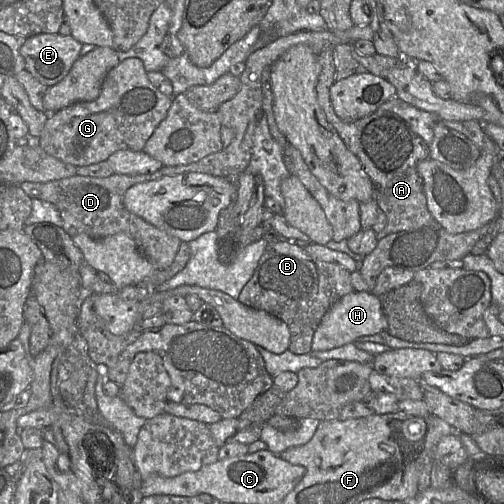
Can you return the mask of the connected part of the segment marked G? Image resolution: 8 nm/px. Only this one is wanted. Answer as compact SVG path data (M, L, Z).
M127 58L106 74L95 100L48 113L39 145L47 154L76 167L105 161L118 150L143 151L149 137L167 116L172 101L172 96L163 94L149 81L139 58Z

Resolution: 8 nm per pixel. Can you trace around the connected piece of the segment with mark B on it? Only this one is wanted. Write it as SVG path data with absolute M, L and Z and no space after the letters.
M278 242L268 243L238 300L285 322L290 330L289 351L302 355L312 352L313 335L324 314L336 301L353 291L350 272L343 266L315 259L302 246Z

